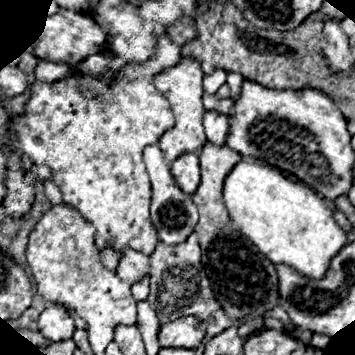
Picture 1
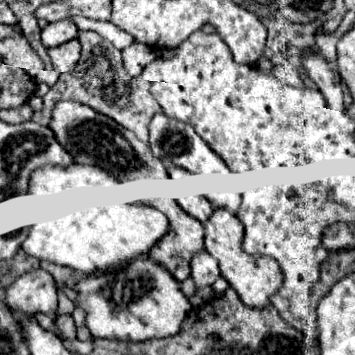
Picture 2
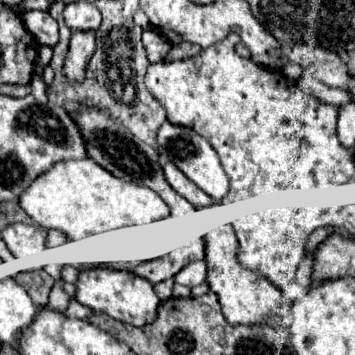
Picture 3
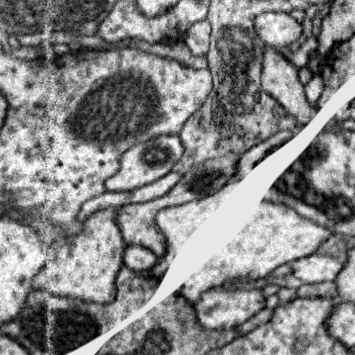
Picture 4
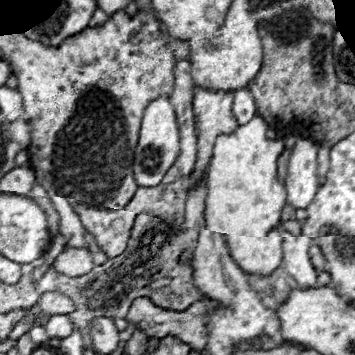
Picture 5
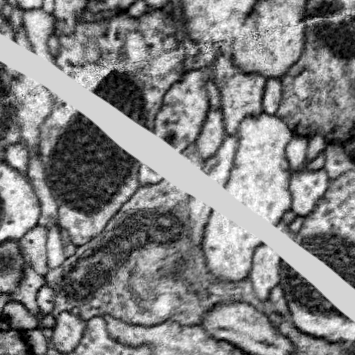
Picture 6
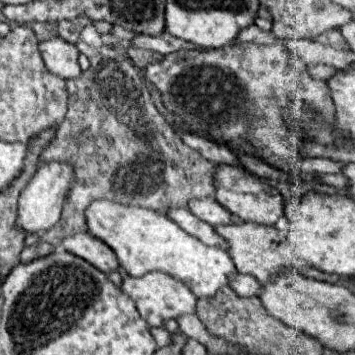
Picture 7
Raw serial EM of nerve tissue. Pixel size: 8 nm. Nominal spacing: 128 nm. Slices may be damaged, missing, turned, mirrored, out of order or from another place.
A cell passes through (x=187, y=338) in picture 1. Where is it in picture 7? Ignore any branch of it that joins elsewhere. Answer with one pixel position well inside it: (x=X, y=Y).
(x=0, y=238)

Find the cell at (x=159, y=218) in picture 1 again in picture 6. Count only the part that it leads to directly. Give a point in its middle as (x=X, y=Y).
(x=179, y=119)

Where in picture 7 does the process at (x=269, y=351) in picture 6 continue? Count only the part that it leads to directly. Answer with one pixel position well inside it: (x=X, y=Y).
(x=40, y=209)

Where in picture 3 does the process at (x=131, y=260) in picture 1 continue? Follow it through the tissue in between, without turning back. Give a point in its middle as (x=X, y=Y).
(x=157, y=47)

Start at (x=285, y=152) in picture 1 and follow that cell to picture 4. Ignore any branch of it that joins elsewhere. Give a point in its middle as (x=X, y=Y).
(x=226, y=309)

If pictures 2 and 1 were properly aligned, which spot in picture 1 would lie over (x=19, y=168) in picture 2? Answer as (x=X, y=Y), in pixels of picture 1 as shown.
(x=309, y=276)

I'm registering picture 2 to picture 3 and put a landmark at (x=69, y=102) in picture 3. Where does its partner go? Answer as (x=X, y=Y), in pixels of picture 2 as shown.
(x=71, y=117)

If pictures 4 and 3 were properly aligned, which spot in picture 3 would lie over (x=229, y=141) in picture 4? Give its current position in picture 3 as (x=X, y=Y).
(x=123, y=129)

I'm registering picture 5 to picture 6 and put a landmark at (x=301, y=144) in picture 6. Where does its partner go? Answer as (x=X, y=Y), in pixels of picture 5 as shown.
(x=283, y=128)

